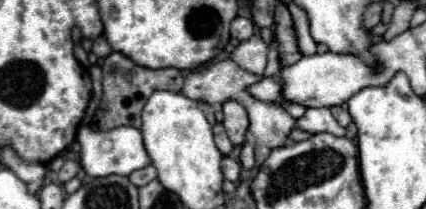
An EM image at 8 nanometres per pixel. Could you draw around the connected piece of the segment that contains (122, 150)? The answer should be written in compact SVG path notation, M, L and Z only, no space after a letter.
M86 125L78 131L78 143L82 145L80 163L82 169L90 177L106 177L106 175L130 175L136 169L142 169L150 163L150 157L142 143L142 133L134 127L120 127L112 131L90 131Z

